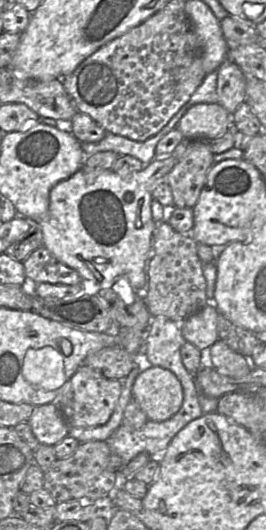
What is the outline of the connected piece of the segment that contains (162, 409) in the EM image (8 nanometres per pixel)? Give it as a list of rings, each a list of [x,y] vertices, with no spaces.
[[[144,365],[133,383],[132,396],[149,420],[162,422],[179,411],[184,392],[174,373],[159,366]]]

